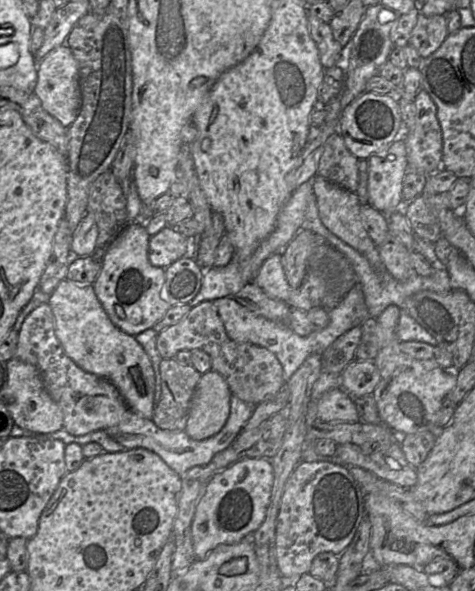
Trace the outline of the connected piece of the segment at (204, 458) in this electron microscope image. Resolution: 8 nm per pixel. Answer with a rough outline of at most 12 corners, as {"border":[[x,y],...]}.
{"border":[[231,394],[219,433],[197,441],[134,411],[105,432],[145,448],[182,477],[228,448],[255,405]]}

